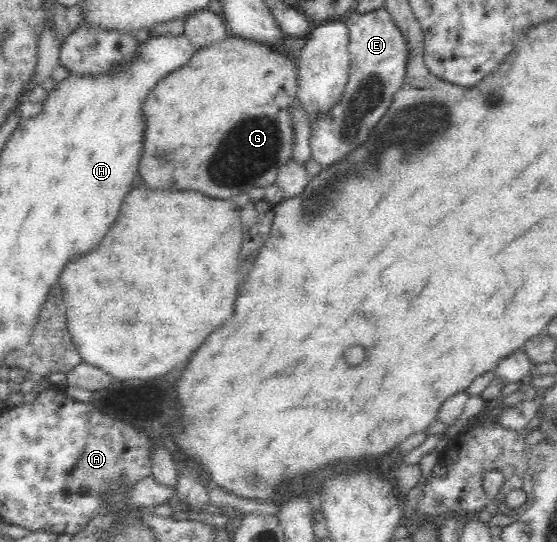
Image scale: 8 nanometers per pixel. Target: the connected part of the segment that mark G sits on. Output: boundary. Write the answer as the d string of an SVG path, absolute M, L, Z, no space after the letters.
M228 32L217 43L195 49L191 59L162 78L146 98L148 122L139 169L142 181L152 190L194 190L219 200L276 184L280 165L293 160L296 133L292 110L298 101L300 44L285 39L274 46Z

